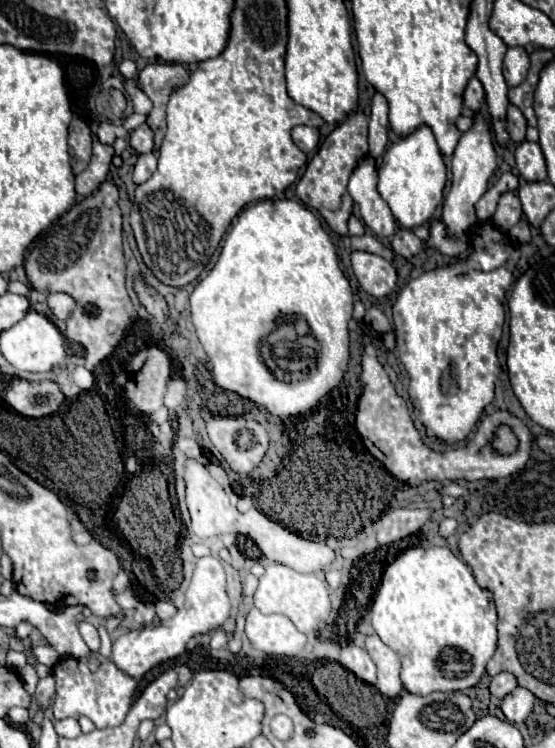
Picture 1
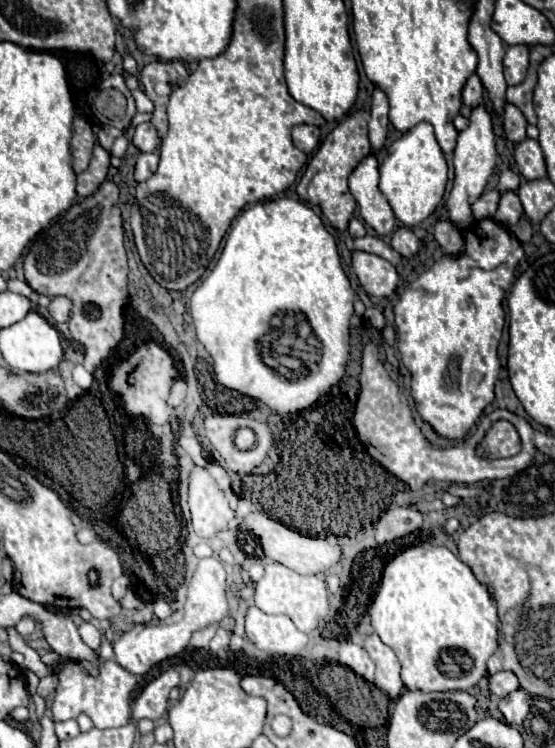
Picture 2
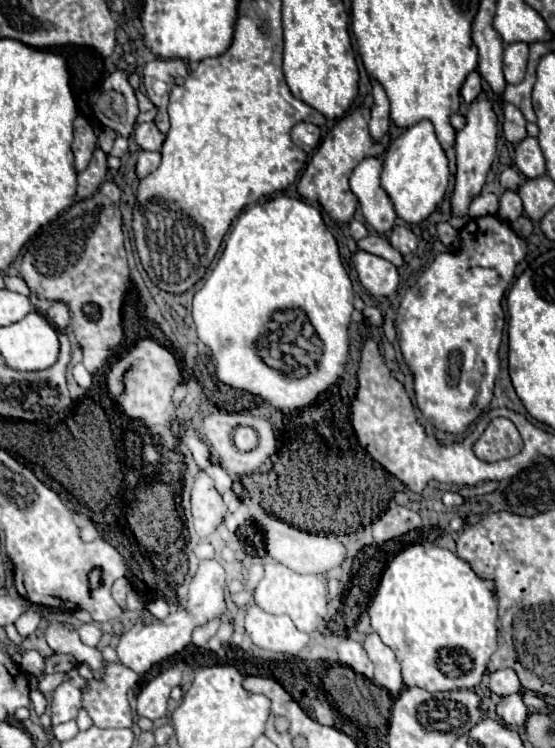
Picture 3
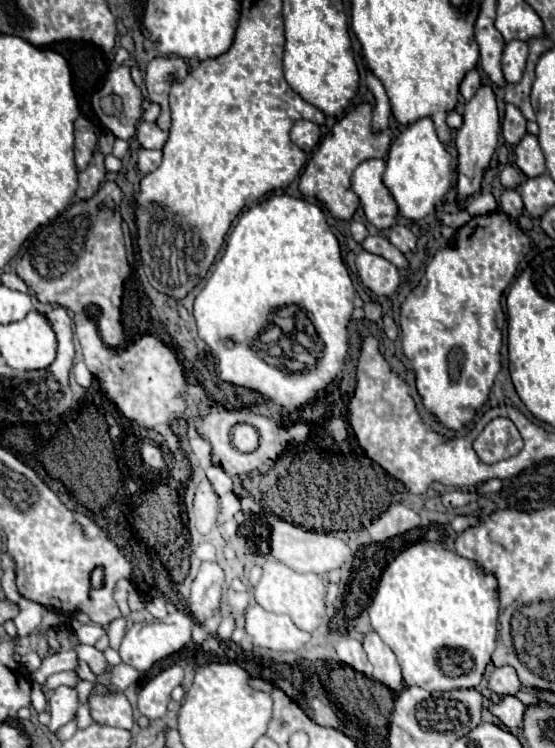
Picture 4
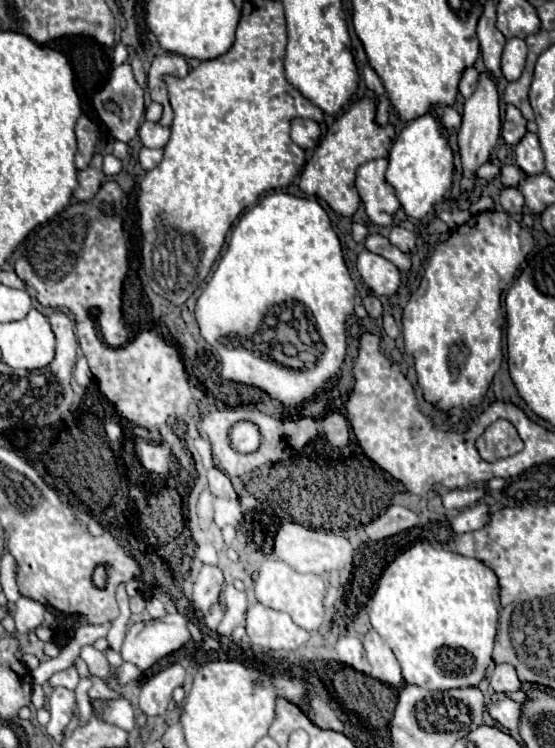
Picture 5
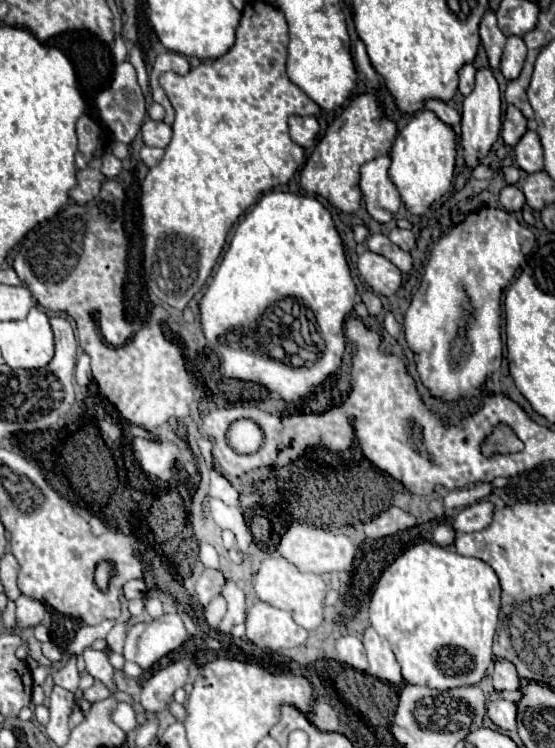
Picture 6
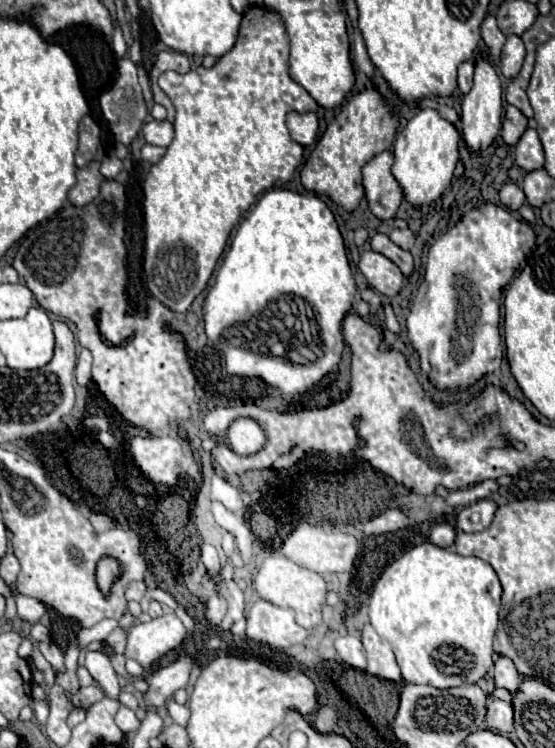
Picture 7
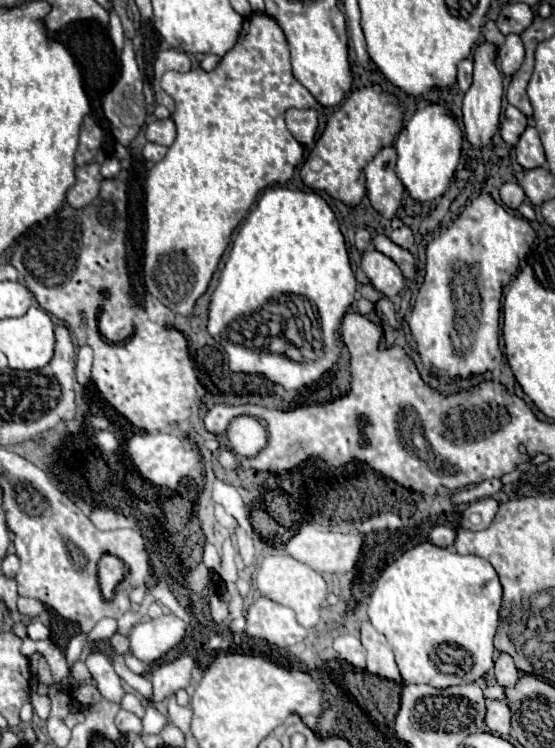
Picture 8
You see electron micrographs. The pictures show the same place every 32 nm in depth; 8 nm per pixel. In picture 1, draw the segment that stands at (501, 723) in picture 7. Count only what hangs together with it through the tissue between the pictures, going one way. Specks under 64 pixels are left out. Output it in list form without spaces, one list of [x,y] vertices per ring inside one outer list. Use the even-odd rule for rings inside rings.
[[[518,686],[518,688],[514,688],[514,690],[502,700],[502,706],[500,706],[500,708],[502,708],[502,712],[504,712],[504,716],[506,716],[508,722],[512,722],[512,724],[522,724],[522,722],[526,722],[526,718],[530,716],[530,712],[532,712],[532,708],[534,708],[534,702],[536,702],[536,696],[534,696],[530,690]]]

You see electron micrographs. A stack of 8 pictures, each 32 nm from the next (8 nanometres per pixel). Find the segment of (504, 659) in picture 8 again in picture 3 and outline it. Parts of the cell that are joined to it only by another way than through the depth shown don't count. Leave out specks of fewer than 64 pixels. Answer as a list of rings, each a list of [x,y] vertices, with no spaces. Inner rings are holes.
[[[506,668],[506,670],[498,670],[490,674],[490,690],[498,696],[508,696],[512,692],[520,692],[522,686],[516,672]]]

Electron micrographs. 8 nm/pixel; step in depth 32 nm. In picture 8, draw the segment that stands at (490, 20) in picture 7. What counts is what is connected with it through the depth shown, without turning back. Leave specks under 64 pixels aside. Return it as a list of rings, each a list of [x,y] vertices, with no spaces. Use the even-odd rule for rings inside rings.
[[[488,20],[484,26],[482,26],[482,32],[484,32],[484,40],[486,42],[492,42],[496,46],[496,50],[504,44],[504,34],[496,28],[496,22],[494,20]]]

